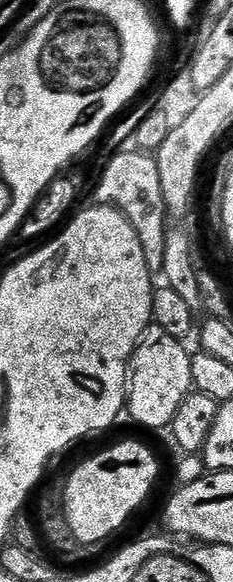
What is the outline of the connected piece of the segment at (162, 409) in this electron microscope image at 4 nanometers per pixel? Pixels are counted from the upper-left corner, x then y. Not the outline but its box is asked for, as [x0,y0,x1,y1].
[126,323,193,430]

